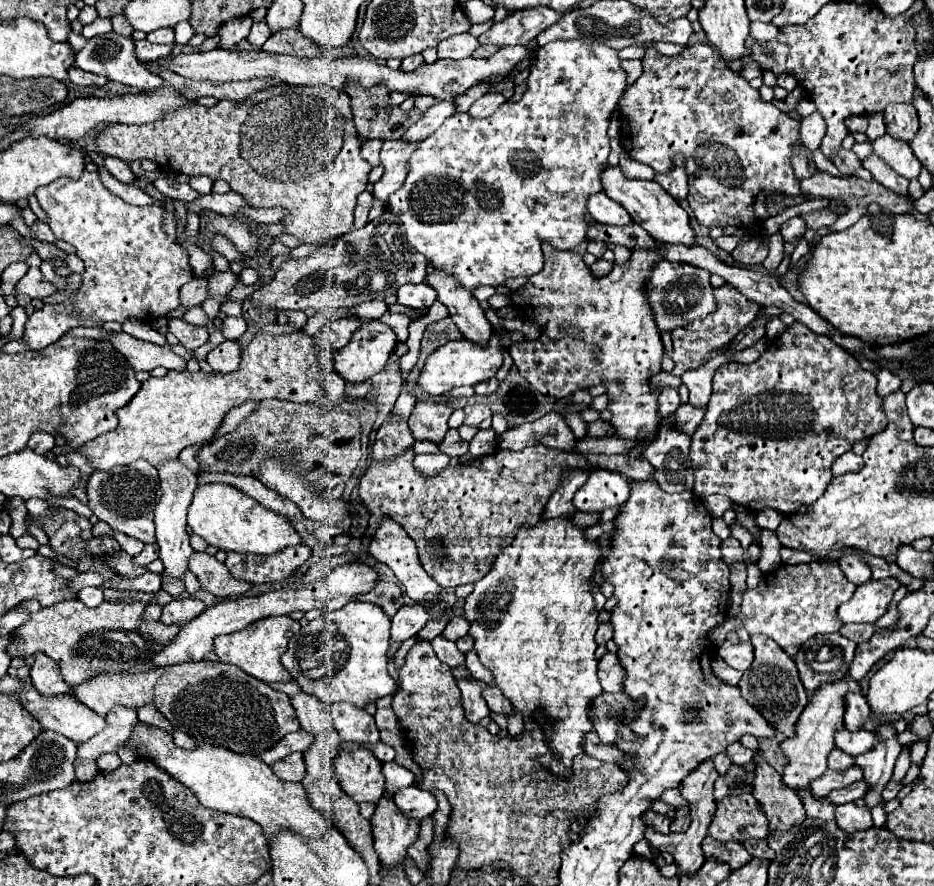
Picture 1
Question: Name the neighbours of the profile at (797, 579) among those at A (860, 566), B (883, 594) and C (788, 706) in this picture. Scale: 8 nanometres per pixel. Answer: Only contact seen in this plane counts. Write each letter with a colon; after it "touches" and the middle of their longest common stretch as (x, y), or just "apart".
A: touches (844, 575)
B: touches (841, 604)
C: touches (775, 641)

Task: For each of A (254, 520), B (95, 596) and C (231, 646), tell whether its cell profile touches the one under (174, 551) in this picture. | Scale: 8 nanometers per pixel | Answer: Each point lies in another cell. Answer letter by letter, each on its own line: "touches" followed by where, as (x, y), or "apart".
A: touches (189, 506)
B: apart
C: apart

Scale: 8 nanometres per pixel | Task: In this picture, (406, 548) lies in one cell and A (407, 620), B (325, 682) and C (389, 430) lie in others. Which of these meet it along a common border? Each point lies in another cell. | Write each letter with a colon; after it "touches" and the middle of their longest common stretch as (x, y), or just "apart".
A: touches (423, 603)
B: apart
C: apart

